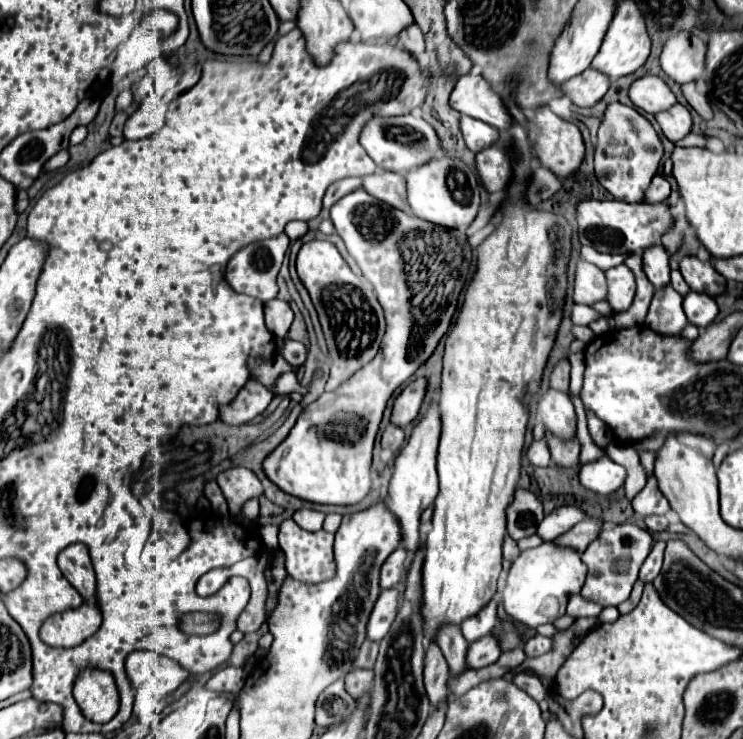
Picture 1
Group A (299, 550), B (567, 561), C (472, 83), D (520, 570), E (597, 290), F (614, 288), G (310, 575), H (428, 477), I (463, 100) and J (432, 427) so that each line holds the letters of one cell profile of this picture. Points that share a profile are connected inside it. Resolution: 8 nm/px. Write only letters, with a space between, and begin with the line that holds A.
A G
B D
C I
E
F
H J

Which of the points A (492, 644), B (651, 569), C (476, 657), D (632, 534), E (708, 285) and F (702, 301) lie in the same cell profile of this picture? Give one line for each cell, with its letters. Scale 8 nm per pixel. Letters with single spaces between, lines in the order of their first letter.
A C
B
D
E
F

